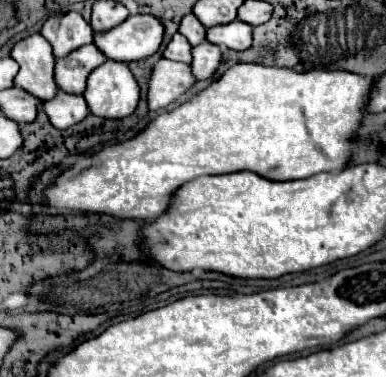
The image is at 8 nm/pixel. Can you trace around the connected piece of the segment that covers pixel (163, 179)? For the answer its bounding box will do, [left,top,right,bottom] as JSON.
[43,64,369,222]

